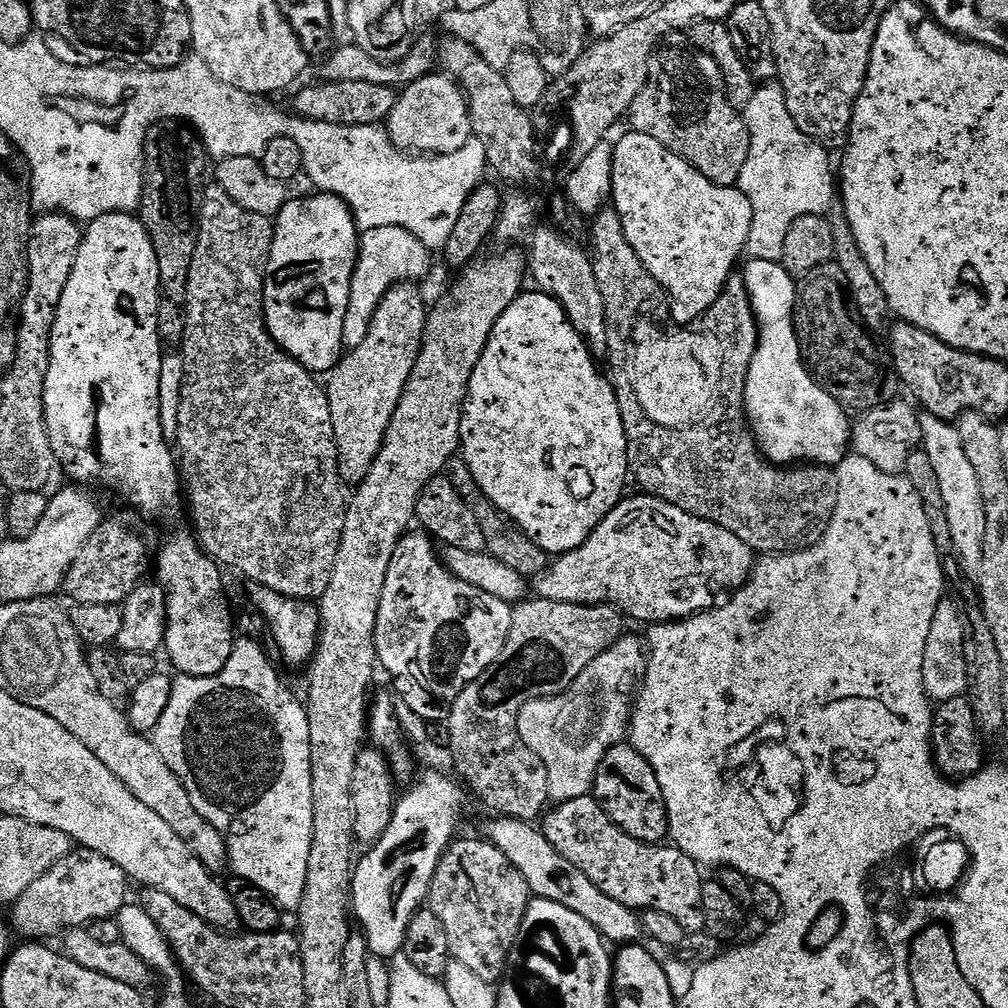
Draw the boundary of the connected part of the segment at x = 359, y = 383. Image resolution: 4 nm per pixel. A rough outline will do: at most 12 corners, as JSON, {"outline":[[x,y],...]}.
{"outline":[[382,298],[326,391],[340,479],[359,486],[418,362],[430,308]]}

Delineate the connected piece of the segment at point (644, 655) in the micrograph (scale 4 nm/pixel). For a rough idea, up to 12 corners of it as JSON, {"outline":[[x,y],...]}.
{"outline":[[620,637],[557,696],[526,702],[518,734],[553,805],[593,791],[625,743],[648,672]]}

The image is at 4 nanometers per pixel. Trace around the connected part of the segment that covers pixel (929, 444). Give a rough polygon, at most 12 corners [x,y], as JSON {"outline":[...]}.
{"outline":[[920,416],[955,550],[983,558],[986,505],[955,423]]}

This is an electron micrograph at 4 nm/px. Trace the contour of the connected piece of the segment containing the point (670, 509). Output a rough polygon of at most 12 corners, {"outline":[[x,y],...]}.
{"outline":[[629,495],[535,581],[550,602],[687,620],[758,563],[738,534]]}

